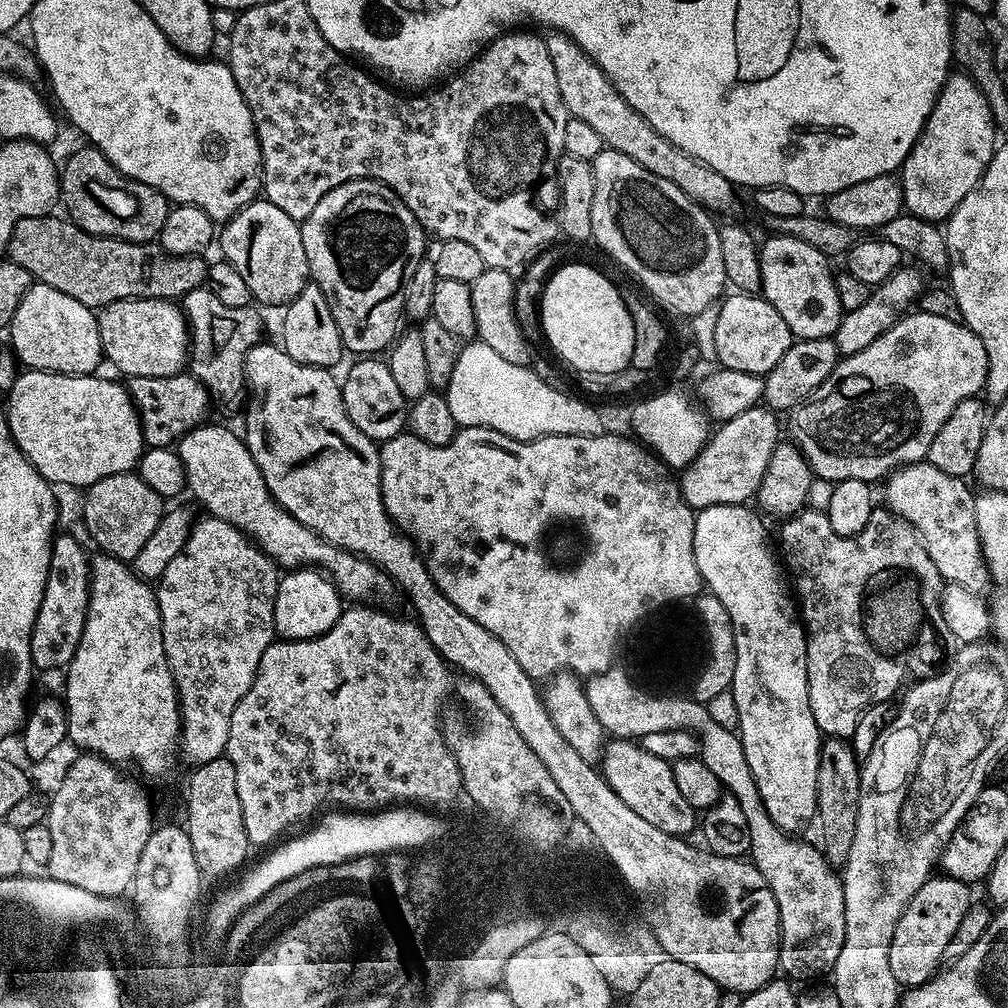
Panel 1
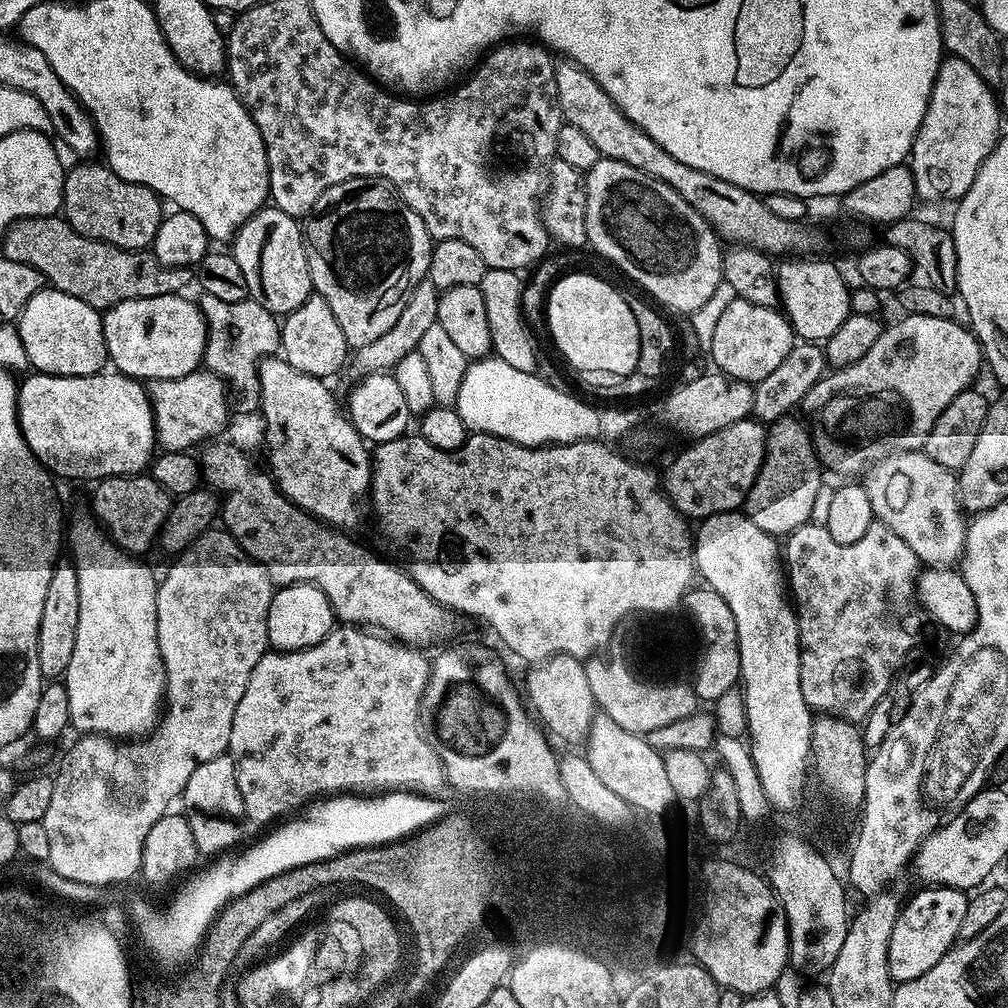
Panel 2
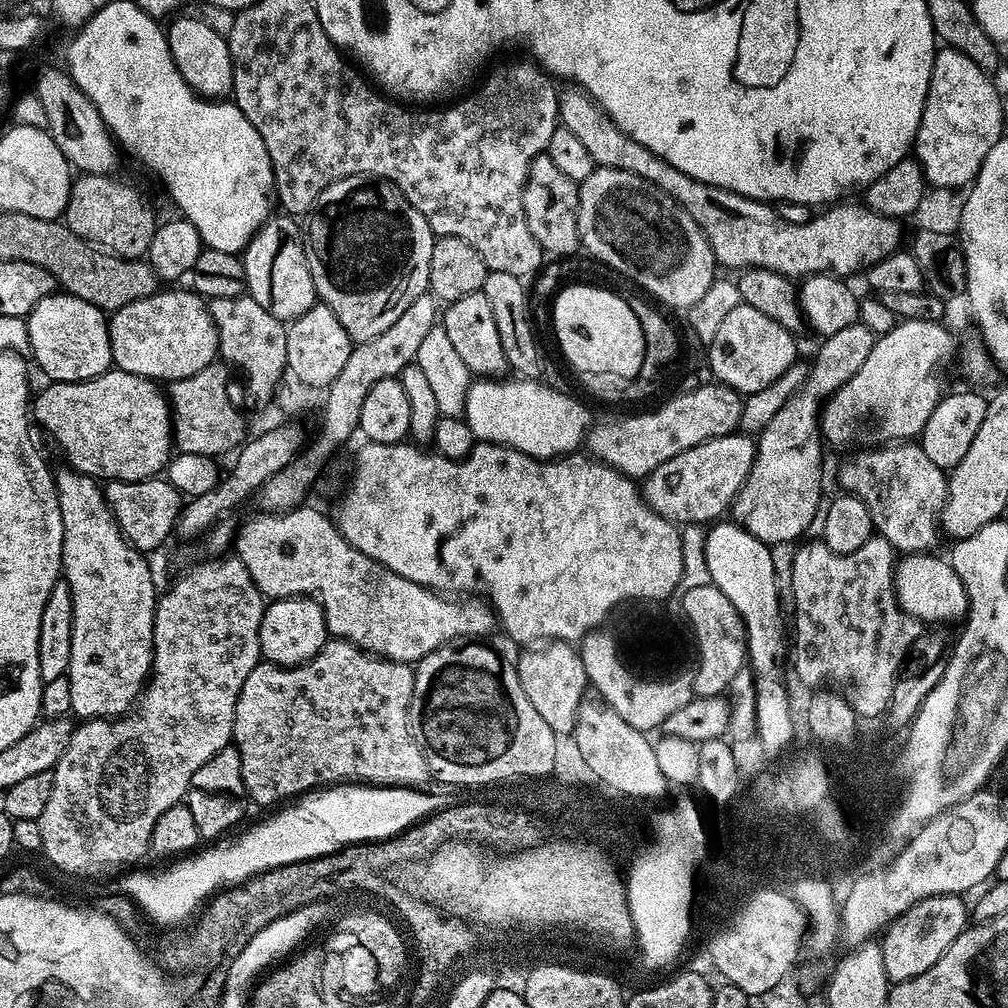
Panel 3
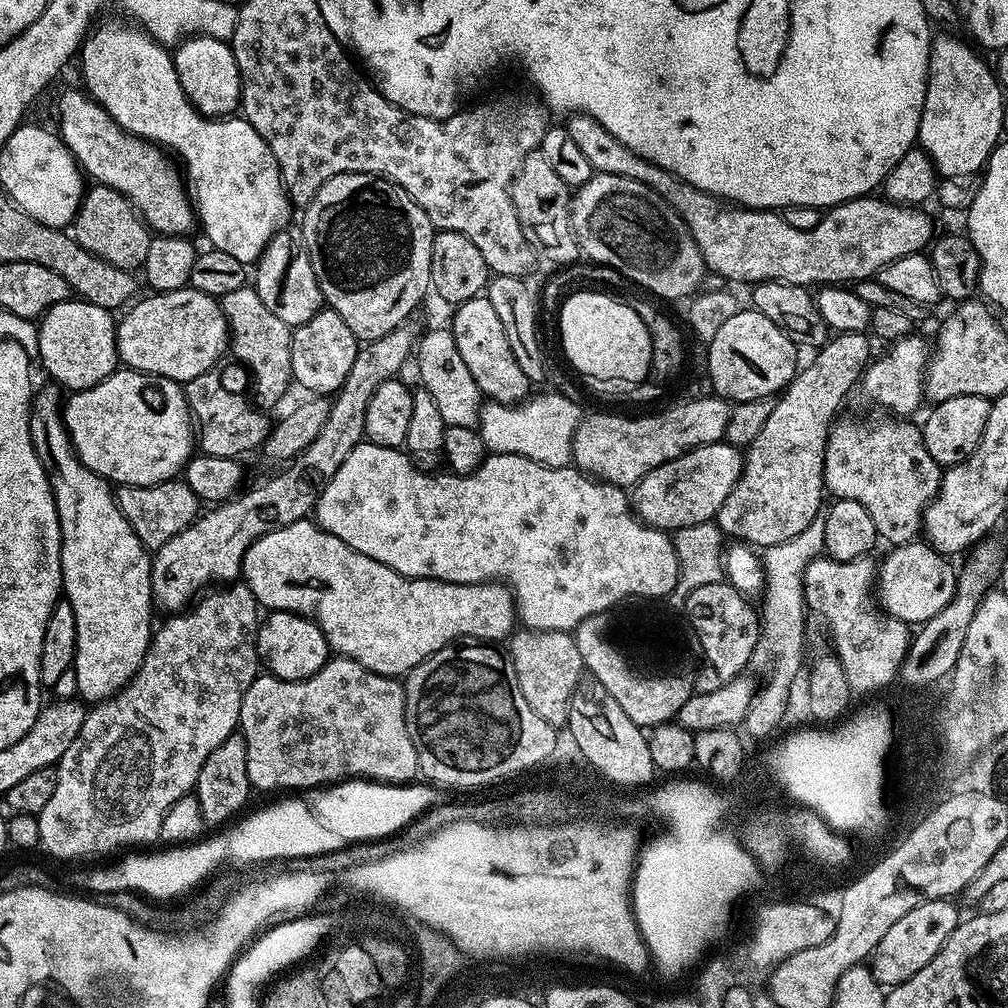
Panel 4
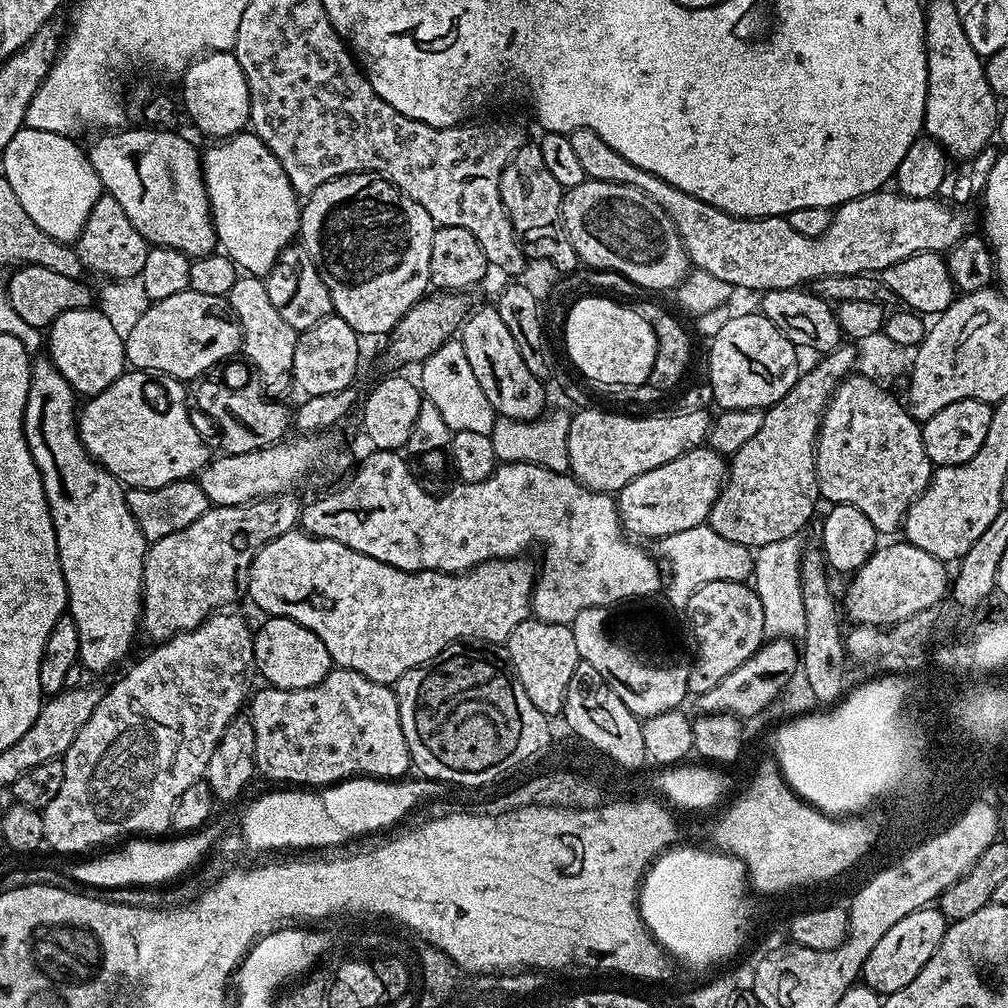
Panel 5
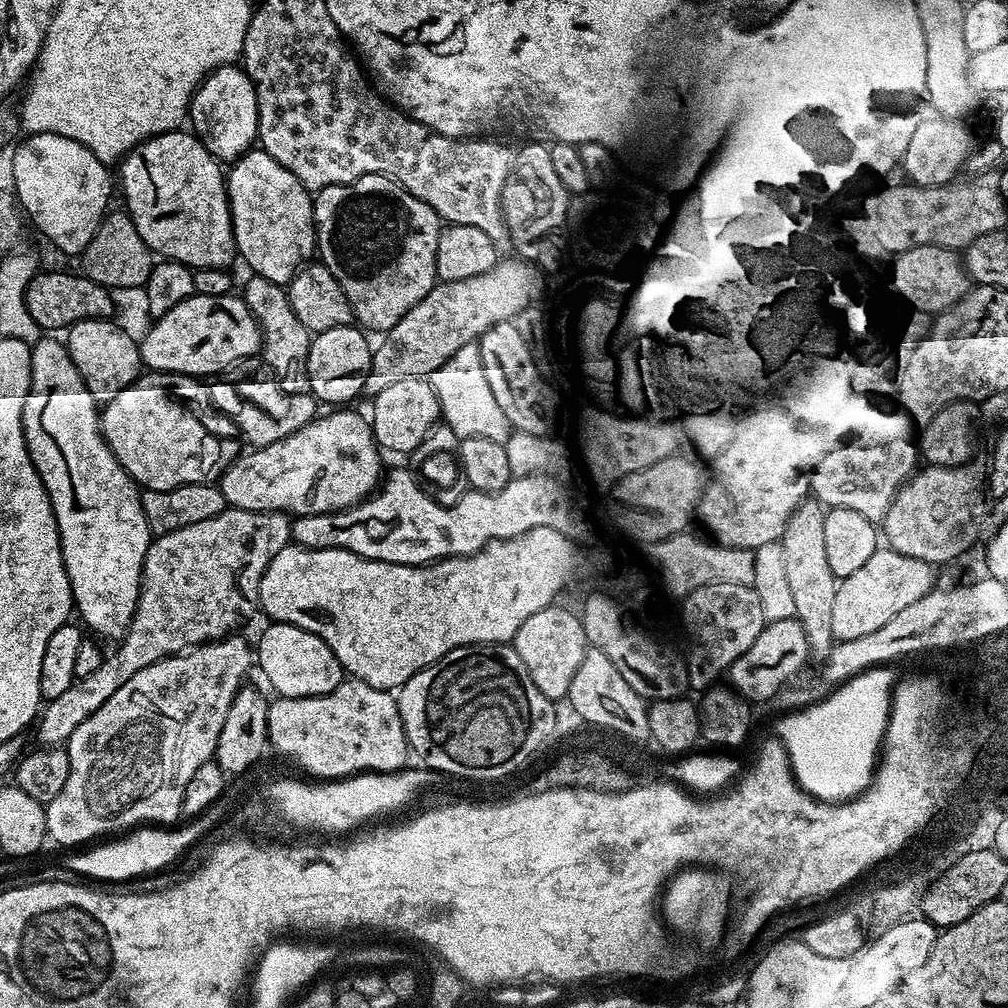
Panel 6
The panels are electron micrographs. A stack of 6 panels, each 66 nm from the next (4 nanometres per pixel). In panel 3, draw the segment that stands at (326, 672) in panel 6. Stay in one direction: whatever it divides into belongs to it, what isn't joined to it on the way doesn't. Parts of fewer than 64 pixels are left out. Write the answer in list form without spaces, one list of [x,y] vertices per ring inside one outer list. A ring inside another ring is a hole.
[[[287,596],[271,601],[264,609],[258,630],[258,642],[260,655],[267,663],[276,664],[280,668],[296,668],[314,659],[328,639],[330,633],[324,611],[311,596]]]

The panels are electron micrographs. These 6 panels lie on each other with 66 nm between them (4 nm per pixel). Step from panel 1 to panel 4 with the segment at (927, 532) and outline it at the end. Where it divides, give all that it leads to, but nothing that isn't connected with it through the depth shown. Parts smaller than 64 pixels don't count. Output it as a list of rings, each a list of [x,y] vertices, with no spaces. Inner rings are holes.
[[[884,418],[888,420],[868,420],[865,424],[859,424],[856,420],[848,420],[845,424],[841,422],[833,423],[832,431],[828,434],[828,445],[824,451],[824,486],[825,489],[835,499],[838,500],[853,500],[862,506],[866,506],[866,510],[870,514],[870,518],[874,518],[874,526],[876,527],[877,537],[889,540],[889,545],[913,543],[921,535],[922,525],[924,522],[924,509],[927,508],[929,502],[936,496],[937,490],[940,489],[940,477],[942,469],[938,462],[934,462],[934,458],[930,458],[930,453],[926,451],[924,445],[924,434],[919,427],[916,428],[908,418]]]

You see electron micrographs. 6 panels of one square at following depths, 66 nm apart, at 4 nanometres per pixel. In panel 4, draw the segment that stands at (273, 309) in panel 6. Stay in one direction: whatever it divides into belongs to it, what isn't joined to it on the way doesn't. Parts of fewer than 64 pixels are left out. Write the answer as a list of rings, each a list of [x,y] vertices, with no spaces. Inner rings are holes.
[[[245,286],[233,290],[230,294],[219,297],[219,302],[228,323],[230,352],[252,371],[255,407],[269,410],[268,408],[274,407],[287,394],[288,387],[293,387],[294,384],[290,362],[293,329],[286,322],[282,322],[282,318],[277,318],[274,310],[266,307],[266,302],[258,298],[255,287]]]

